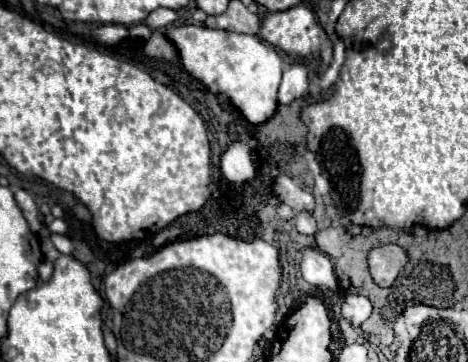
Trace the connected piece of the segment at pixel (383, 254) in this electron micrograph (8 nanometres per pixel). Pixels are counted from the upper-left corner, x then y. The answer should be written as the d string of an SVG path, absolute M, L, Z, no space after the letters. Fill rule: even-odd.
M384 244L370 250L368 266L374 282L378 286L390 288L396 280L396 276L404 270L404 264L408 264L408 250L400 248L398 244Z

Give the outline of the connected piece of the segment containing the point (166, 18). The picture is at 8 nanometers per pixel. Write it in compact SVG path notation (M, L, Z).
M156 8L156 10L152 10L148 16L146 16L146 26L150 26L152 30L156 30L156 28L164 28L164 26L168 26L168 24L172 24L172 22L176 22L176 12L174 10L170 10L170 8Z

